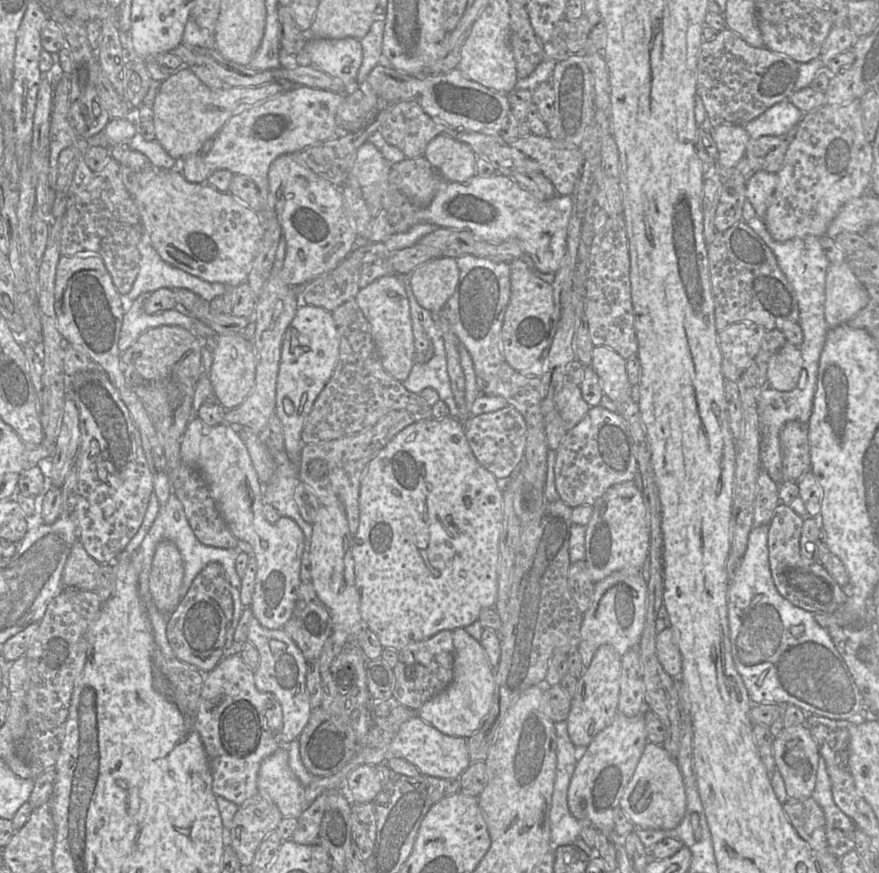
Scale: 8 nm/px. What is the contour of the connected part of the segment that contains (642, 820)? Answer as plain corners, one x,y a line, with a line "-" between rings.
648,742
625,787
619,808
638,829
670,830
679,825
686,811
685,785
681,771
666,750

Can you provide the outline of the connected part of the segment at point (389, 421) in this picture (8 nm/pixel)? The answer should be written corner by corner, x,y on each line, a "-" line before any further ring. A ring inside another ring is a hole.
394,410
363,432
302,448
298,465
300,481
313,490
321,505
342,505
352,537
359,526
361,482
368,464
400,431
415,421
408,411

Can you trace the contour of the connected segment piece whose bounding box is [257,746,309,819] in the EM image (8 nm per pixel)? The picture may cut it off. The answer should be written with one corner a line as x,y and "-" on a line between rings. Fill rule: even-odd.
281,746
261,762
258,795
268,797
283,817
298,819
309,805
305,801
305,787
292,772
288,761
288,750

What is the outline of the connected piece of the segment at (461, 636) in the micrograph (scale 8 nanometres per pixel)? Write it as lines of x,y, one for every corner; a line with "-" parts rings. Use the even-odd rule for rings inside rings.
464,628
452,631
454,646
453,679
449,686
426,701
418,710
418,716
441,733
469,738
483,724
489,713
495,687
494,669
481,644

